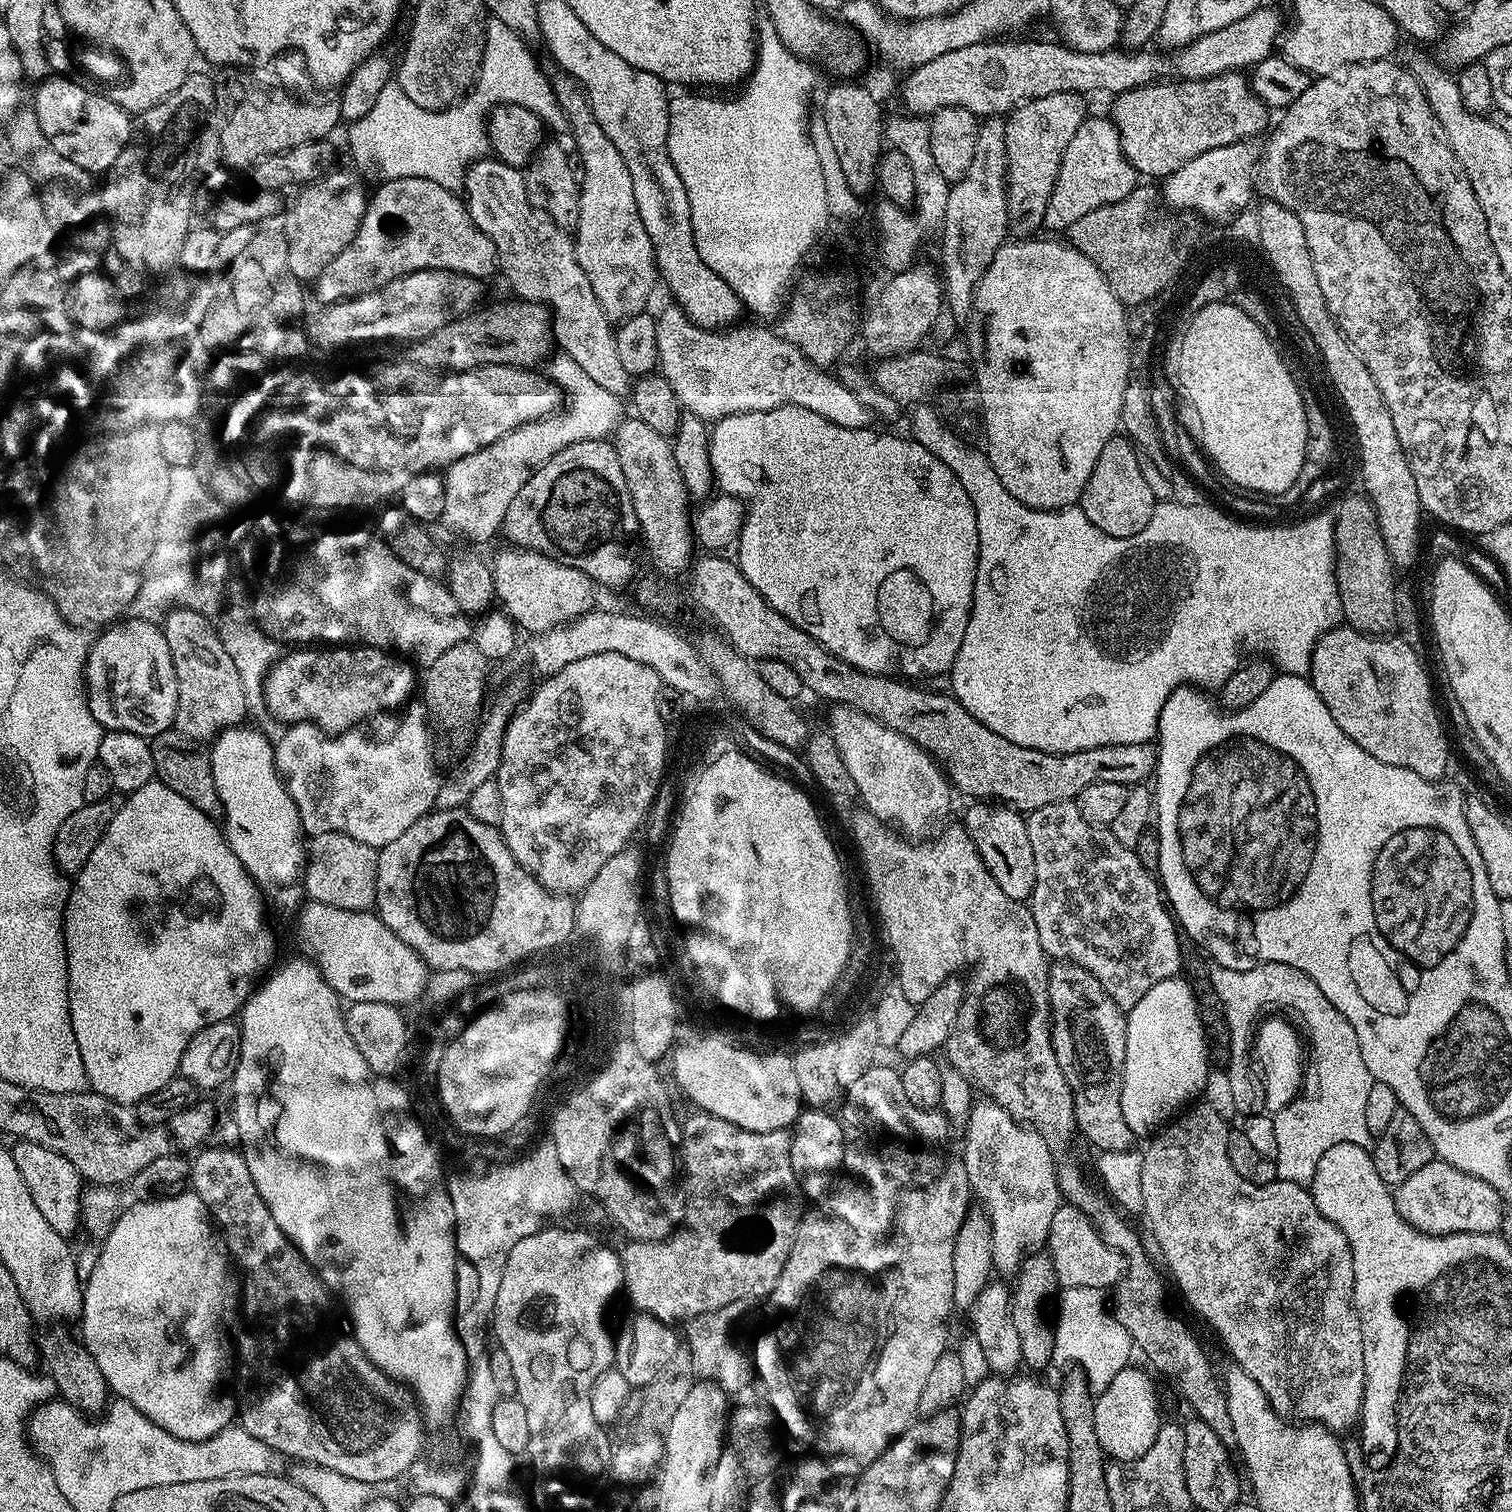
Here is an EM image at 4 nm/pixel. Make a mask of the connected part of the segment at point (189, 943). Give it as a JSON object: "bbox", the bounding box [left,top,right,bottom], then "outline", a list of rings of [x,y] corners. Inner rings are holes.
{"bbox":[64,778,276,1106],"outline":[[[155,778],[146,786],[127,793],[125,800],[128,801],[121,808],[119,805],[113,811],[110,826],[106,826],[106,834],[102,834],[98,846],[94,846],[94,854],[90,854],[90,858],[86,858],[86,866],[82,866],[82,870],[75,873],[74,880],[76,880],[76,885],[74,883],[71,885],[68,894],[68,907],[64,909],[64,949],[66,950],[66,958],[68,959],[68,1009],[70,1010],[70,1022],[74,1026],[74,1038],[78,1038],[78,1054],[82,1054],[82,1066],[86,1066],[88,1088],[119,1104],[135,1106],[140,1099],[146,1098],[148,1094],[153,1094],[156,1090],[160,1090],[162,1086],[166,1086],[171,1079],[178,1076],[182,1054],[186,1050],[186,1046],[190,1046],[190,1042],[203,1028],[211,1024],[217,1024],[223,1020],[232,1020],[239,1013],[244,1003],[248,1001],[248,997],[252,995],[254,989],[257,987],[258,981],[273,967],[272,959],[276,956],[276,940],[272,937],[272,932],[268,929],[267,922],[264,921],[265,901],[262,899],[260,885],[254,883],[248,871],[242,866],[242,862],[238,862],[234,850],[230,850],[228,841],[224,838],[221,825],[213,817],[202,814],[202,810],[198,810],[198,806],[194,806],[185,796],[174,794],[174,790],[170,790],[170,786],[166,786],[161,780]]]}

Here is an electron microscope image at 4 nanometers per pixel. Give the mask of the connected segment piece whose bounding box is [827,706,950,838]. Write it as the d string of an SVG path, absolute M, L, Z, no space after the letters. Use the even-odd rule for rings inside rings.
M836 706L831 711L827 727L838 746L838 754L842 754L842 762L846 762L846 770L850 770L850 778L854 778L856 796L878 819L899 830L905 837L927 837L929 835L927 832L948 812L950 781L942 771L941 765L933 760L924 749L919 748L913 740L898 734L898 730L890 730L890 726L858 710Z

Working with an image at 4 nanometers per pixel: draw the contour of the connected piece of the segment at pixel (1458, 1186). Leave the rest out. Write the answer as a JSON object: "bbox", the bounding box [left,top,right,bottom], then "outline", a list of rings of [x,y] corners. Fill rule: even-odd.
{"bbox":[1392,1158,1506,1236],"outline":[[[1435,1158],[1426,1162],[1422,1170],[1410,1174],[1406,1182],[1395,1185],[1392,1197],[1404,1221],[1427,1236],[1453,1236],[1463,1232],[1496,1234],[1500,1232],[1506,1211],[1505,1201],[1494,1186]]]}

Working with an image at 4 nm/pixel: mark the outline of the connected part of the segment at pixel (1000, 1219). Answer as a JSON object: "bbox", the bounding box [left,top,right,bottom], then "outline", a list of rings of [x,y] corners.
{"bbox":[962,1098,1062,1278],"outline":[[[980,1098],[970,1110],[970,1118],[964,1132],[964,1152],[962,1159],[966,1166],[966,1178],[972,1187],[973,1197],[981,1200],[982,1211],[988,1215],[992,1223],[992,1241],[994,1242],[993,1269],[1004,1278],[1015,1277],[1024,1257],[1033,1250],[1039,1249],[1047,1241],[1050,1222],[1054,1222],[1054,1214],[1058,1214],[1062,1203],[1060,1195],[1060,1178],[1058,1163],[1052,1157],[1053,1145],[1045,1140],[1041,1132],[1021,1124],[1002,1106],[993,1100]]]}

